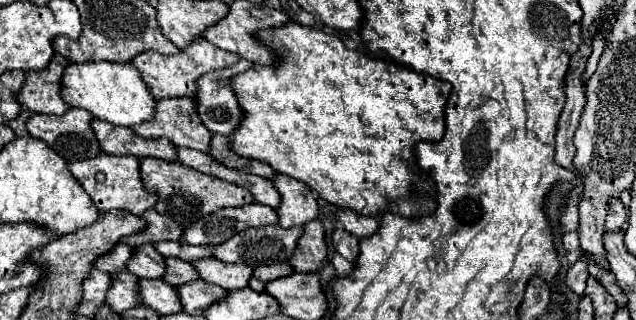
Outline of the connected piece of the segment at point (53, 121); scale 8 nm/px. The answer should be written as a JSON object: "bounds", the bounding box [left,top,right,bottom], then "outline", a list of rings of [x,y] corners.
{"bounds":[26,108,100,160],"outline":[[[68,108],[62,116],[32,114],[26,122],[26,130],[32,138],[44,140],[62,158],[86,160],[100,154],[90,122],[92,114],[86,110]]]}

